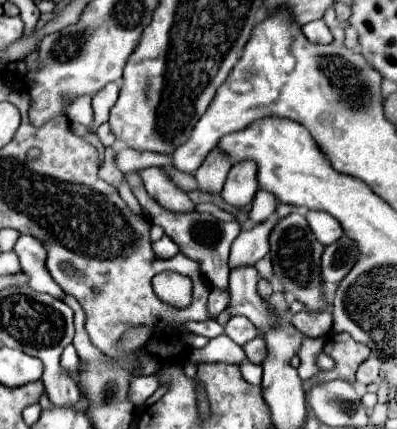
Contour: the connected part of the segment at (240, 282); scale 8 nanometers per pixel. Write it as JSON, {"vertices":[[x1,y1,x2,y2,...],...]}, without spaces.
{"vertices":[[243,266,233,268,229,274,229,292,231,292,231,304,229,310,233,316,241,314,249,318,259,332,269,332,275,326,275,312,269,310,271,306,257,296,257,268,255,266]]}

